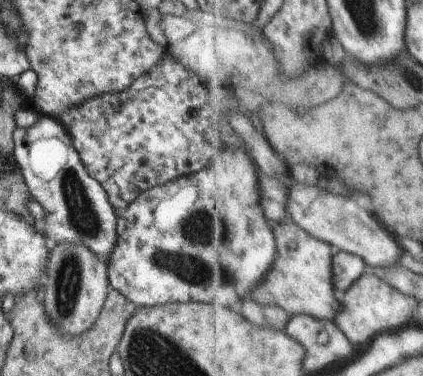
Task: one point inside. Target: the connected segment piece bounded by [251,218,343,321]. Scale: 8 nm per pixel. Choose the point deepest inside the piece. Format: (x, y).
(303, 282)

